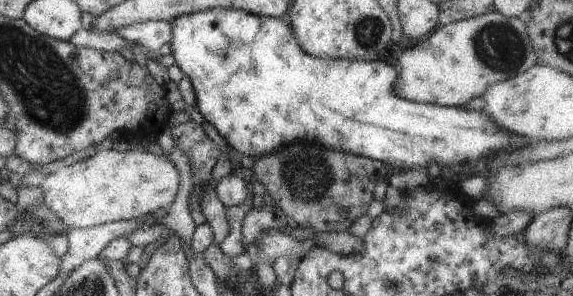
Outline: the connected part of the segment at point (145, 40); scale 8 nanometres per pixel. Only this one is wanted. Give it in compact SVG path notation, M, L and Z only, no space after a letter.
M145 21L118 27L112 31L112 34L122 37L128 43L144 47L148 51L157 52L162 45L170 43L172 27L170 27L169 21Z

